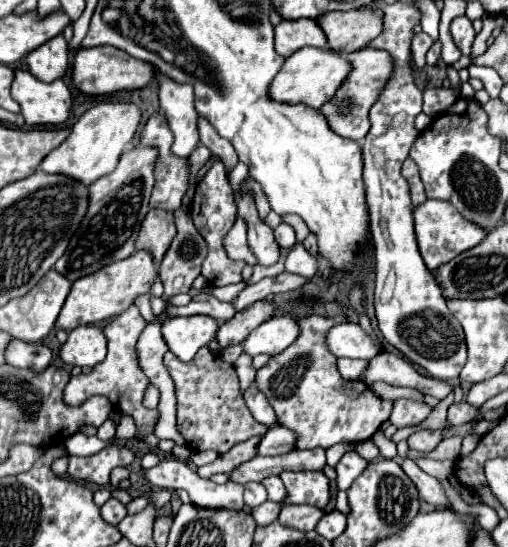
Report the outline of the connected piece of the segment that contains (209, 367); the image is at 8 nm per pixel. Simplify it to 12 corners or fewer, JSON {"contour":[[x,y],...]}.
{"contour":[[202,347],[164,365],[178,431],[222,455],[268,431],[252,419],[236,369]]}

